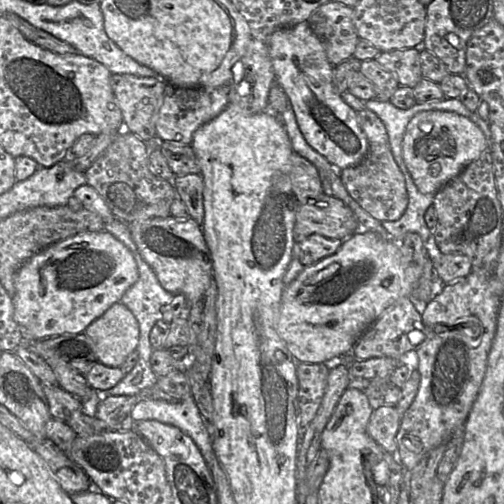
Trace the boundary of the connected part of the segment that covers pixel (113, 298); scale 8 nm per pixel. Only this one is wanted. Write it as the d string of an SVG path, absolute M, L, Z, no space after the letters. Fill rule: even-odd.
M105 230L80 233L47 246L25 261L15 277L15 293L12 296L13 318L20 326L23 342L84 332L114 303L120 302L125 291L138 277L137 263L132 252Z

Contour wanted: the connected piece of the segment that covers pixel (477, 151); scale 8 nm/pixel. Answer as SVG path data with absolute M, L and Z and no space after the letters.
M431 110L416 114L407 124L402 141L403 159L413 182L423 194L435 194L487 150L482 130L455 112Z

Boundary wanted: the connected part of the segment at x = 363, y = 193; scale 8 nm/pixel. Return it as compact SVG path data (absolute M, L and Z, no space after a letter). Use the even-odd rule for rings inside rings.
M369 144L364 159L356 166L340 171L340 177L349 195L373 218L383 221L396 221L404 214L408 204L405 179L395 162L388 144Z

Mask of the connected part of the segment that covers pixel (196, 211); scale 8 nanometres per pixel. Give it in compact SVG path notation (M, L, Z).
M187 174L173 179L176 194L187 207L190 218L202 226L204 221L204 181L200 174Z

